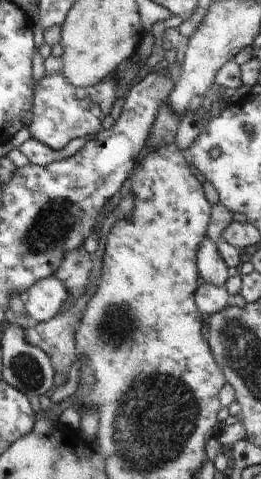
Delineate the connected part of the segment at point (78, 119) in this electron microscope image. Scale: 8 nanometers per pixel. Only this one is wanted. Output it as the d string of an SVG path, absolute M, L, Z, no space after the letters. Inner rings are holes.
M135 50L133 58L121 62L115 72L111 72L92 87L75 87L65 80L65 76L60 71L59 74L45 73L34 85L32 110L29 115L31 120L27 125L31 138L43 142L51 150L61 151L73 140L97 134L102 130L103 120L110 115L111 108L121 93L118 83L123 76L119 76L117 71L123 71L131 66L136 66L139 70L145 62L147 59L140 59L139 50Z

